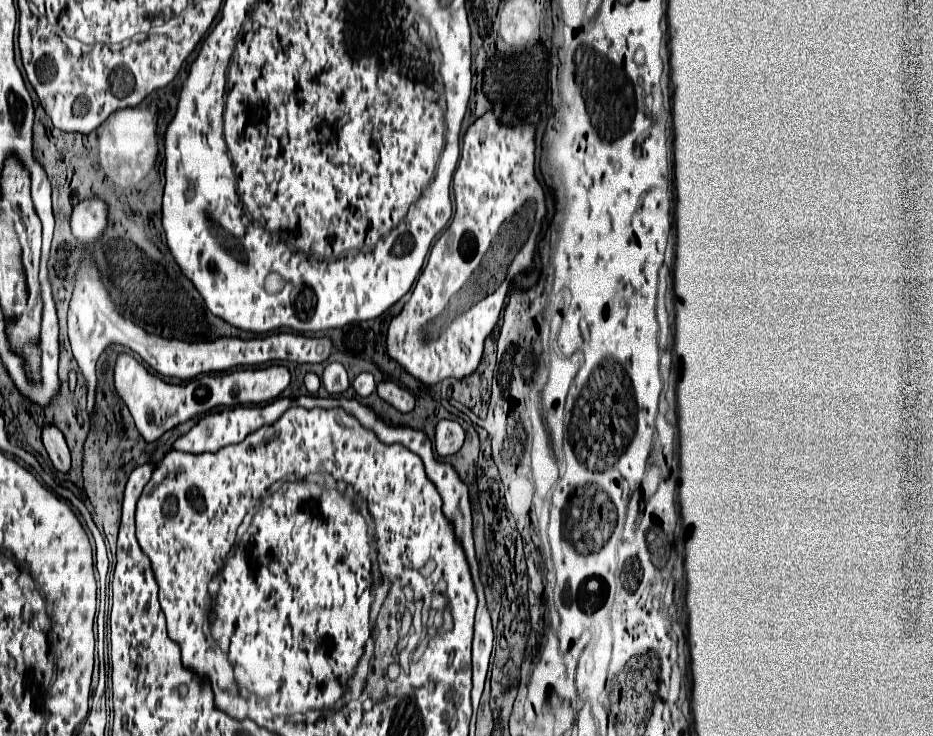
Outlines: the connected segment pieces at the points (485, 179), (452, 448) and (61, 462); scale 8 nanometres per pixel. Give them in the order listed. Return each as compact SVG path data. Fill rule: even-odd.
M486 113L468 127L464 141L468 141L472 149L462 153L454 173L452 185L456 195L456 211L452 223L430 249L428 263L420 273L410 301L388 327L388 355L426 385L440 383L446 377L462 379L478 369L484 351L484 339L498 323L512 279L520 271L530 271L534 265L532 257L536 249L536 237L542 225L542 217L546 215L544 191L534 177L532 125L504 127L494 119L492 113Z
M440 421L436 425L436 451L440 457L456 453L464 443L464 429L456 421Z
M46 427L42 431L42 441L44 441L44 447L50 455L50 461L52 465L62 471L62 473L68 473L70 471L70 449L64 441L64 435L60 433L60 429L56 427Z

